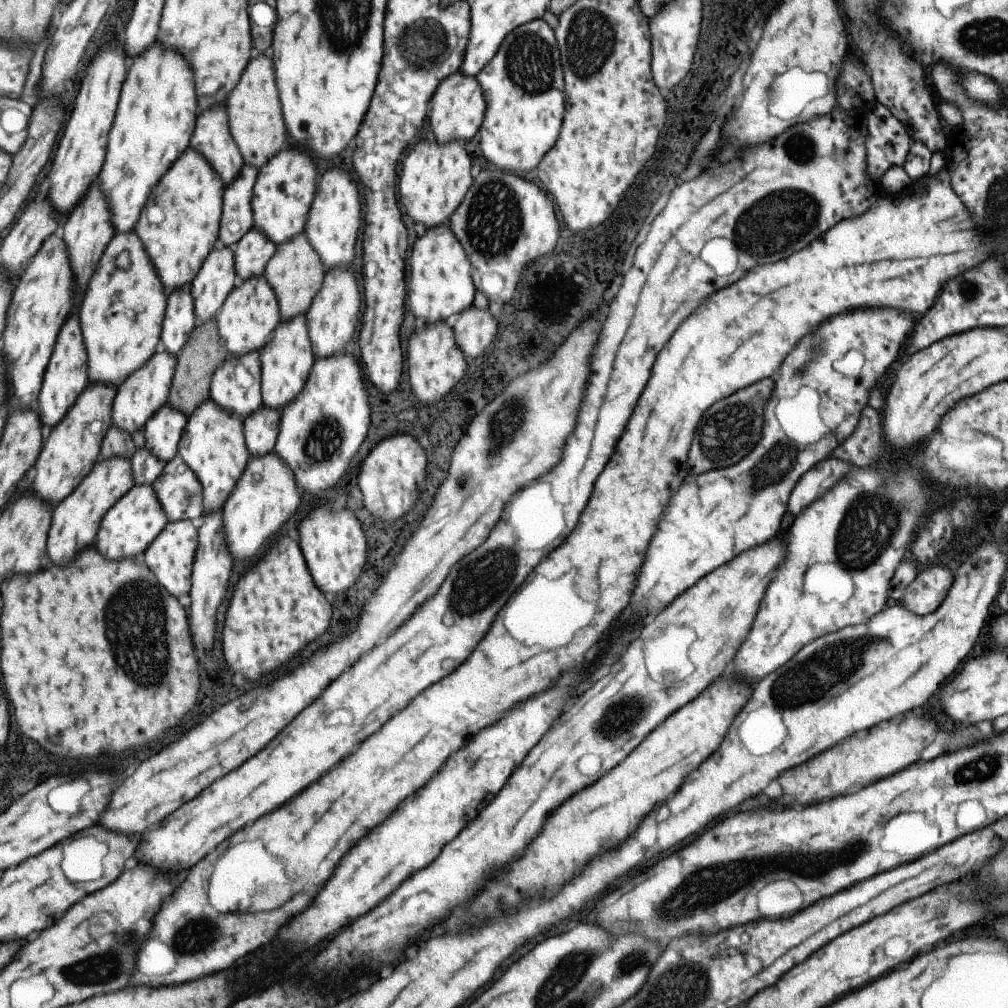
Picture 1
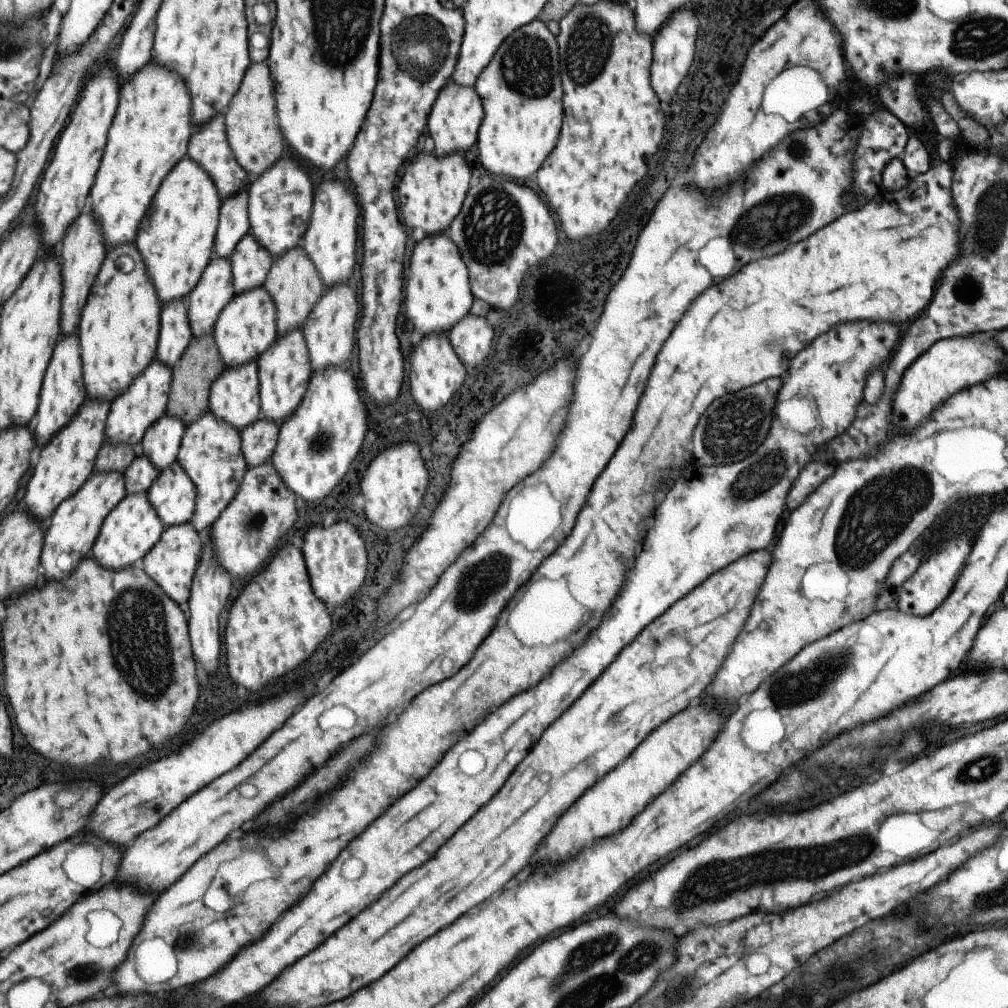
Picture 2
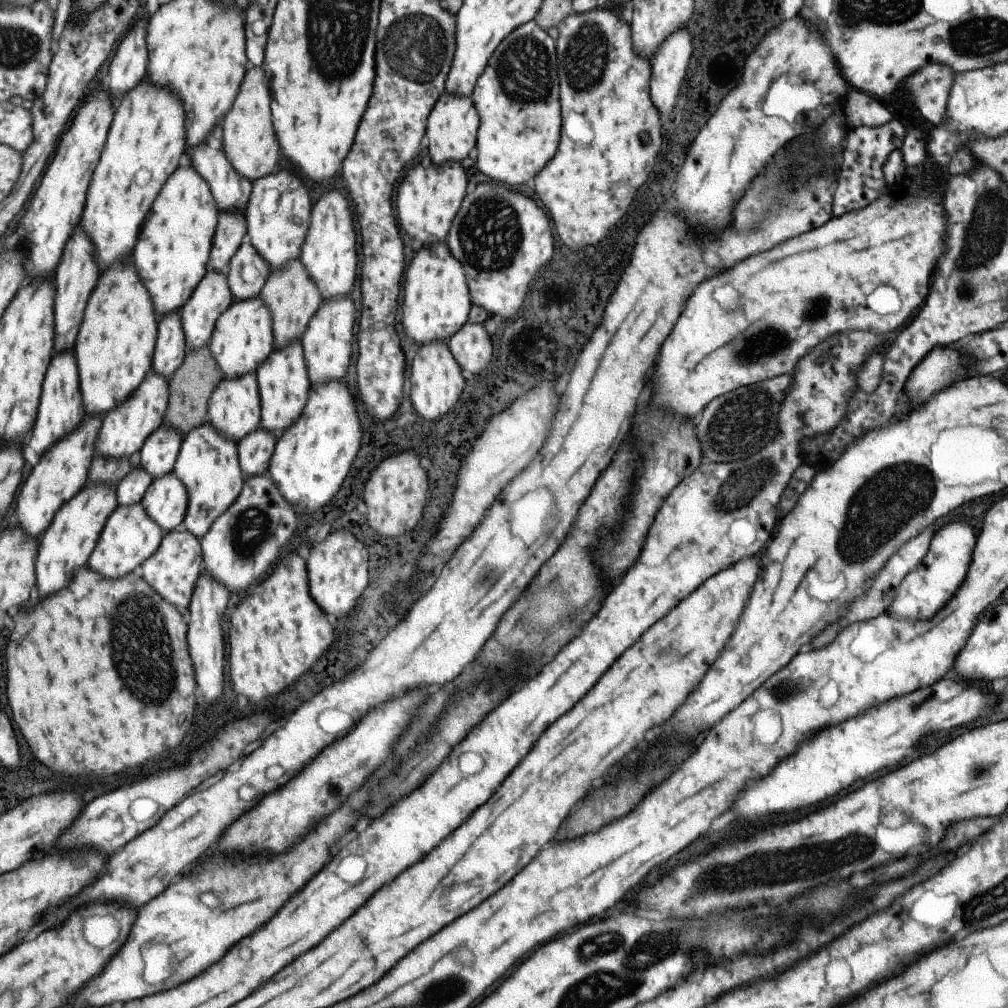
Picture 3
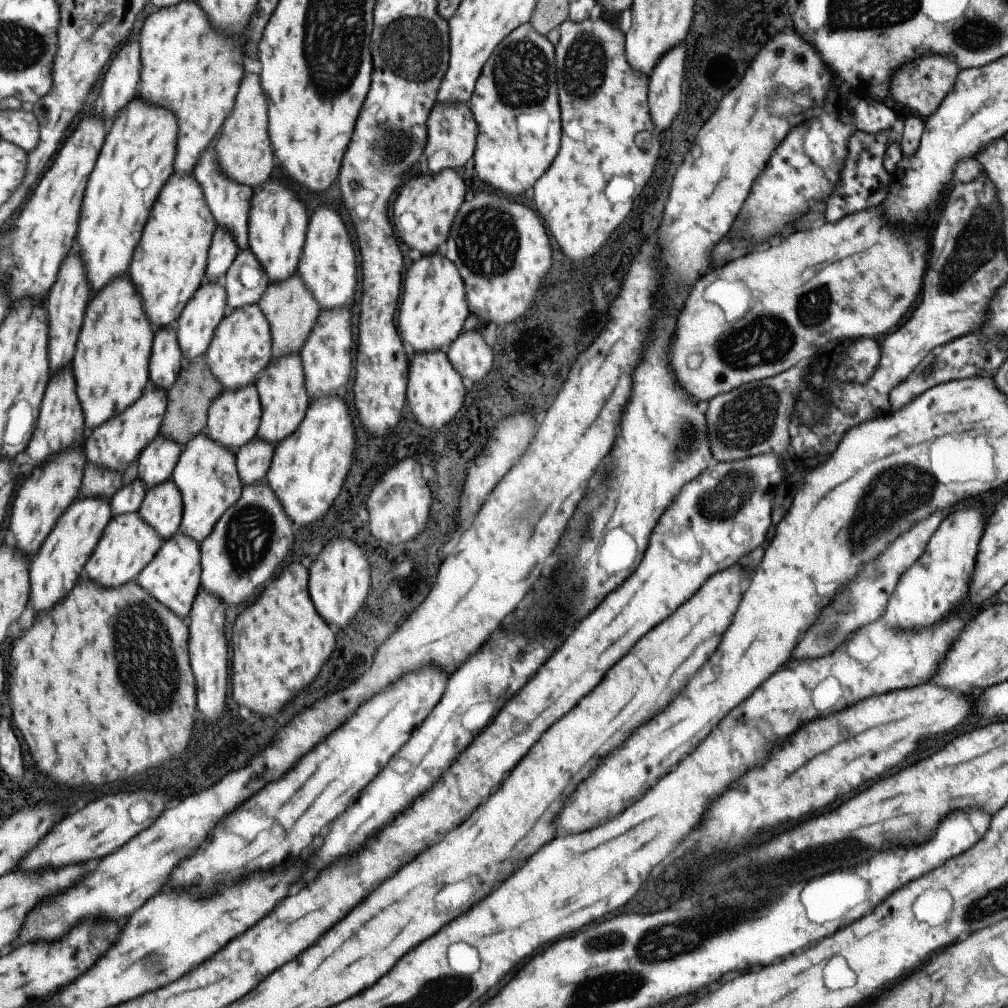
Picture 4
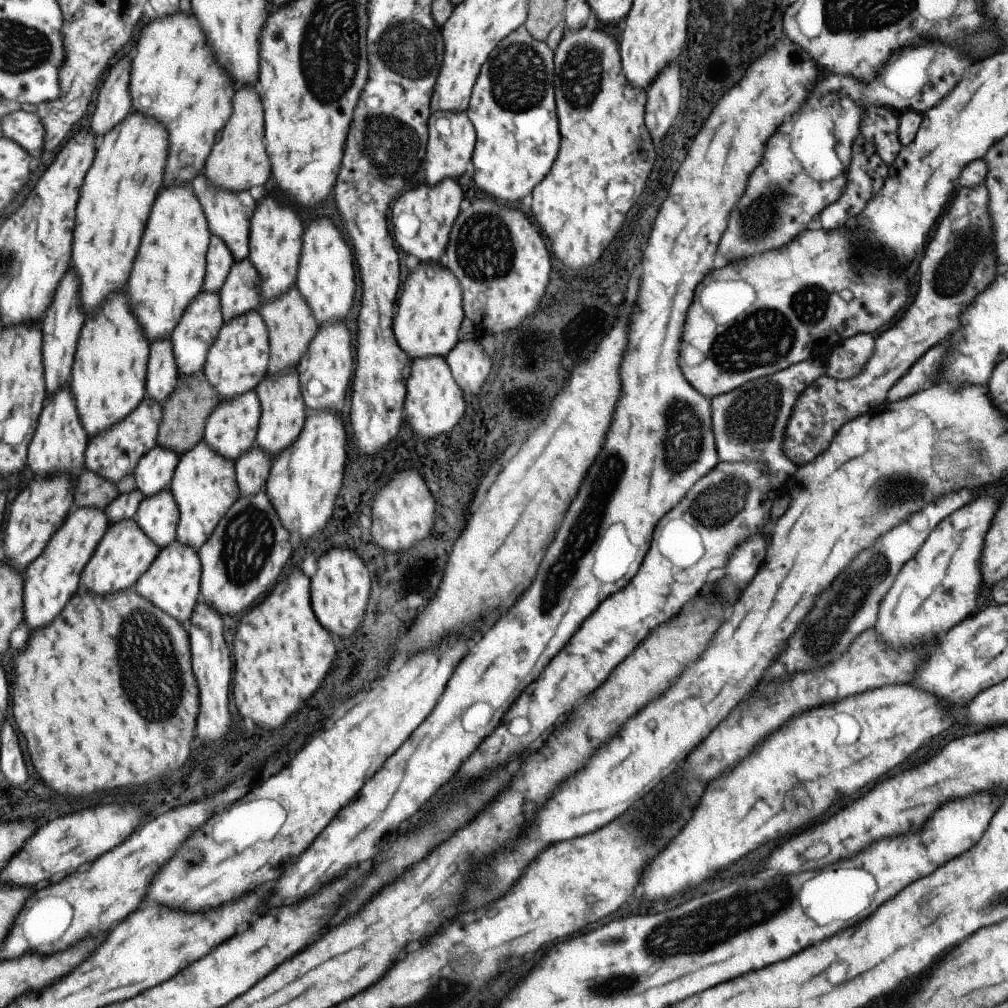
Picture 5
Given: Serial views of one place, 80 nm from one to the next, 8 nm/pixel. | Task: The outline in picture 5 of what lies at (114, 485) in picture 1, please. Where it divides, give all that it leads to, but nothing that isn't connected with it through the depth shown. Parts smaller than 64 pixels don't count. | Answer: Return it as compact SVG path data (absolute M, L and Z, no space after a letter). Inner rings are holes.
M79 507L68 511L65 520L53 532L47 544L43 547L43 554L27 566L27 626L31 630L47 626L65 602L75 594L79 586L79 576L85 563L91 558L95 547L109 522L104 509L97 507Z

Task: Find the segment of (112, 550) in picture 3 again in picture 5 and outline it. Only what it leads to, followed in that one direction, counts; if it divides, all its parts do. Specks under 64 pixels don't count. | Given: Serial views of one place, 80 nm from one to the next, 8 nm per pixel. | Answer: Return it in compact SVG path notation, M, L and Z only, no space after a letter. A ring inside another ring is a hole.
M134 518L111 523L97 543L91 558L80 572L81 584L79 584L79 588L85 592L99 594L99 596L124 591L135 584L139 576L149 568L159 549L137 526Z

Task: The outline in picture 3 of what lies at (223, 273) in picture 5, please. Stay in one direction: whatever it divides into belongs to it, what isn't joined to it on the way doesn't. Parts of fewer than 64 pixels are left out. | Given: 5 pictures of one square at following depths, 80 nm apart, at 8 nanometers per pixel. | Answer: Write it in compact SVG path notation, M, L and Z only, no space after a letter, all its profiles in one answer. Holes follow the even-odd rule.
M218 212L218 220L208 255L206 270L225 272L239 244L246 239L244 214L241 212Z

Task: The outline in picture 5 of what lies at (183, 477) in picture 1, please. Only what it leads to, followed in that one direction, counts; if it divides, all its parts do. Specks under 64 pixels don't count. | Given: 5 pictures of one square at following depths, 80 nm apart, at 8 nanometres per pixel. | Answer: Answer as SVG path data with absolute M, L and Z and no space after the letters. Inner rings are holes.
M169 489L143 497L133 516L137 526L157 547L163 548L176 539L178 508Z

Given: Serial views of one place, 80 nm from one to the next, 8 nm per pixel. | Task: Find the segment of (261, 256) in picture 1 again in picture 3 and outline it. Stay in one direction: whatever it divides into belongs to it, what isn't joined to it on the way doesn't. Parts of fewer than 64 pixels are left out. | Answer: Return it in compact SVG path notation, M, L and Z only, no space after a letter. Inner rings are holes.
M244 239L233 254L225 274L232 303L258 296L270 272L267 262Z

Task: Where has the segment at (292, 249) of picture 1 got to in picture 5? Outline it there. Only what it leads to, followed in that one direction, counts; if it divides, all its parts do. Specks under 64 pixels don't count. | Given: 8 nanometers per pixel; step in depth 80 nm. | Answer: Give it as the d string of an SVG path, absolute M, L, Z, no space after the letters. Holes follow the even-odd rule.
M293 284L293 287L282 295L276 296L276 299L261 301L257 311L265 323L268 334L267 375L274 377L281 375L283 371L290 371L291 367L295 368L299 358L306 351L309 341L318 329L318 324L306 300L302 299L300 292Z

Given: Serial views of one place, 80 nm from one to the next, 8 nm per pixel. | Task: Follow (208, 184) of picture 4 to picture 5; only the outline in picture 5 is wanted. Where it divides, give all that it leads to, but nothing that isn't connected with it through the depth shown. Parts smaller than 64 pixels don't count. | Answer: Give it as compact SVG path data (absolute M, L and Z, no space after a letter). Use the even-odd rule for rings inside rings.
M203 170L190 180L190 187L201 205L211 235L218 236L231 251L235 261L248 256L248 230L250 216L256 205L256 193L251 191L224 191L219 187L205 184Z

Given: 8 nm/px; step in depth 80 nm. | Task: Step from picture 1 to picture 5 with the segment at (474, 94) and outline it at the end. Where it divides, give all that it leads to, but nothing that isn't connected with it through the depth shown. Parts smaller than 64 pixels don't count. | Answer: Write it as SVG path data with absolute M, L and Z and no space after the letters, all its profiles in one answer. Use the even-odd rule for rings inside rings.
M431 111L426 125L428 139L423 156L425 184L434 185L447 177L457 180L467 168L467 162L470 161L476 141L476 134L467 113L465 111Z

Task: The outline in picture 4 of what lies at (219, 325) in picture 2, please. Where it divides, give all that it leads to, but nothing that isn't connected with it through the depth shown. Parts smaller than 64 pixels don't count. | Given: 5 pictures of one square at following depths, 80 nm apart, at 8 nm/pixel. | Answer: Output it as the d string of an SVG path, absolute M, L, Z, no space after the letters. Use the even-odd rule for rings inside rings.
M258 303L243 305L227 311L213 331L209 346L204 352L209 370L220 382L223 390L241 388L253 383L271 359L269 323Z

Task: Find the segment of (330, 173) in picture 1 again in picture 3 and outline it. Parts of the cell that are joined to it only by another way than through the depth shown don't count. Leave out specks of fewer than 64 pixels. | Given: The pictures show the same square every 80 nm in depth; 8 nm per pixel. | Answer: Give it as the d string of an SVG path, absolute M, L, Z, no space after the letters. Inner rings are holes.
M329 190L321 194L319 200L312 201L309 227L301 246L299 260L307 276L319 290L323 302L347 296L351 292L357 266L355 232L353 232L350 203L343 198L339 190Z

